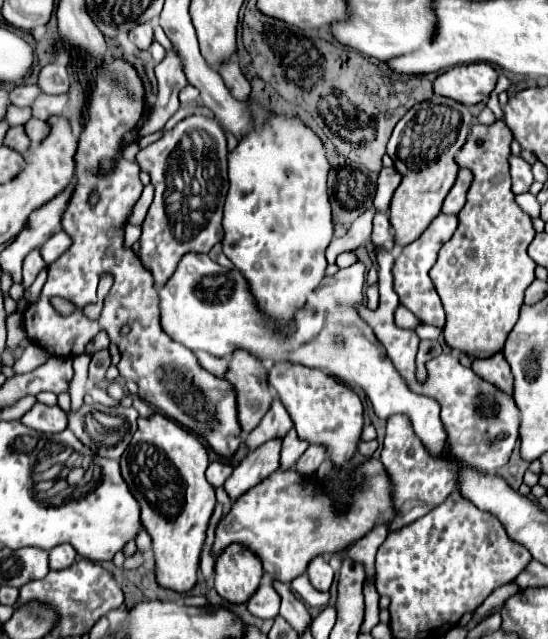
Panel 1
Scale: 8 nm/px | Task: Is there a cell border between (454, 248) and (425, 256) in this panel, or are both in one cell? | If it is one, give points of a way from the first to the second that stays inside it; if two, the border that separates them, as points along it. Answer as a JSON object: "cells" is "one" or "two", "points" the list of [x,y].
{"cells":"two","points":[[439,294],[431,281],[430,270],[438,259],[438,252],[441,250],[441,247],[453,237],[453,233],[457,230],[459,226],[458,215]]}

